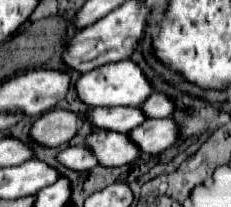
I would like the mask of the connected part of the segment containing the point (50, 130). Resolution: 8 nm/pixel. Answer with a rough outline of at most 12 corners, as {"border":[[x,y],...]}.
{"border":[[55,108],[35,120],[31,136],[59,146],[77,134],[79,116]]}

